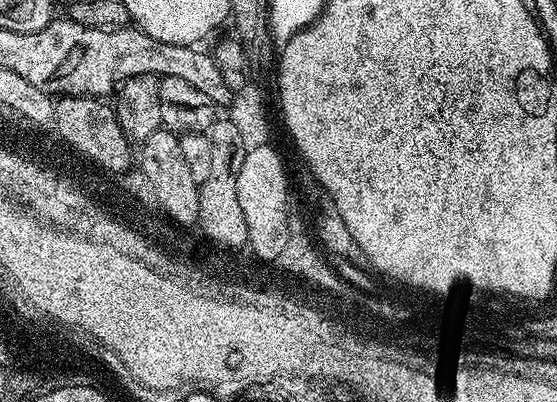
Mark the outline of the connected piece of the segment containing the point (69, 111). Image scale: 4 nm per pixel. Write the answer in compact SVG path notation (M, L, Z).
M62 96L56 100L54 132L61 141L72 144L88 160L93 160L104 172L124 172L134 164L134 144L130 139L121 117L104 104L103 99L94 96Z

